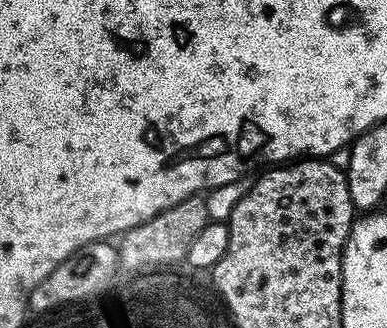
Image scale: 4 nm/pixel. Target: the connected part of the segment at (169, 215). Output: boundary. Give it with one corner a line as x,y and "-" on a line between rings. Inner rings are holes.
196,195
181,203
171,205
153,219
133,227
128,233
124,233
118,238
120,266
124,270
127,268
131,275
178,266
175,265
178,261
180,263
186,262
187,252
193,239
197,239
197,235
201,235
201,231
207,224
209,224
207,203
202,196

